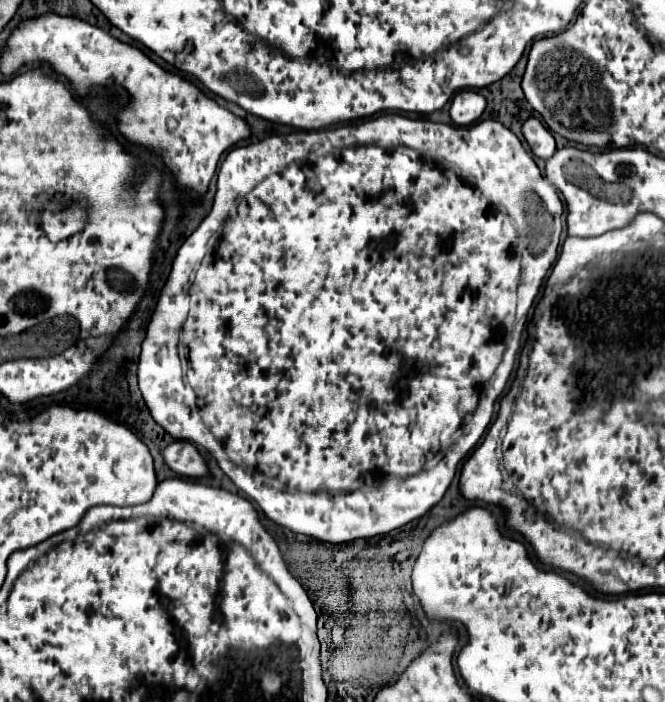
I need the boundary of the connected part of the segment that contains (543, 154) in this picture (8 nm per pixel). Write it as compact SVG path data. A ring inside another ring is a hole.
M530 117L524 127L522 127L522 133L532 149L532 153L540 159L550 159L554 153L556 153L556 141L552 137L552 133L542 125L540 119L536 117Z

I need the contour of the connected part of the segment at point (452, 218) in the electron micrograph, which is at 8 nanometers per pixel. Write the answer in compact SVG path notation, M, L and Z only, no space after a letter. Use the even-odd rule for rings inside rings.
M386 113L366 119L364 123L358 123L358 125L338 125L332 129L318 129L318 131L294 131L288 135L272 135L272 137L266 137L258 143L236 147L226 155L226 159L218 171L218 187L216 189L218 191L214 197L212 211L200 223L200 227L190 235L190 239L184 243L184 247L180 249L180 253L174 261L172 273L170 273L170 277L160 293L158 305L154 309L152 321L148 325L148 331L146 331L146 339L142 343L142 353L140 353L140 363L138 363L138 385L140 385L142 397L148 405L154 421L158 425L162 425L174 439L202 445L218 461L220 469L232 479L232 483L238 487L240 493L249 500L256 501L268 519L272 519L274 523L278 523L294 533L302 533L302 535L308 535L308 537L314 537L314 539L320 539L326 543L348 543L348 541L354 541L360 537L366 539L366 537L390 533L390 531L422 517L444 497L448 485L452 483L452 479L456 475L458 463L476 447L476 443L484 435L486 427L490 425L490 417L486 417L486 413L484 413L486 409L482 407L482 398L494 376L494 369L498 369L498 365L502 363L502 357L516 357L516 353L520 349L522 335L518 335L518 327L516 326L517 321L521 318L518 316L518 303L520 303L518 299L521 295L518 294L520 281L534 279L534 287L542 287L552 263L558 257L562 233L562 201L558 197L558 191L542 177L538 165L526 153L520 139L496 119L486 119L486 121L480 121L476 125L470 125L470 127L456 127L456 125L432 122L426 118L410 119L401 114ZM180 335L184 335L184 343L188 345L188 373L186 375L182 375L182 363L180 363L180 355L178 355ZM442 451L444 451L444 457L434 467L424 469L424 465L428 461L432 461ZM296 493L318 495L318 497L296 497Z

